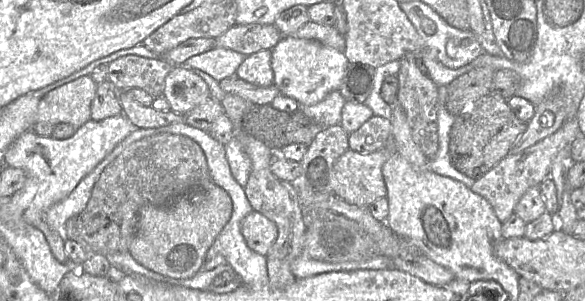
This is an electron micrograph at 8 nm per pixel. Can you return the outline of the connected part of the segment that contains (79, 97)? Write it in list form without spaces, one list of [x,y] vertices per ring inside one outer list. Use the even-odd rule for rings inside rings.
[[[85,75],[49,91],[38,104],[35,122],[18,136],[31,130],[38,122],[83,125],[91,119],[91,103],[96,87],[90,75]]]

